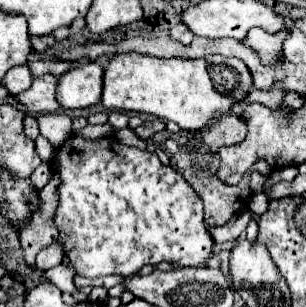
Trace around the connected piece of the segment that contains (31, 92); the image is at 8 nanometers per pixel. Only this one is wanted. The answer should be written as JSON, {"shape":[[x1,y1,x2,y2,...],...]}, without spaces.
{"shape":[[44,74,44,76,36,78,34,84,26,92,18,94,18,100,28,108,30,114,58,112,60,102,56,100,56,82,58,82,56,76]]}

